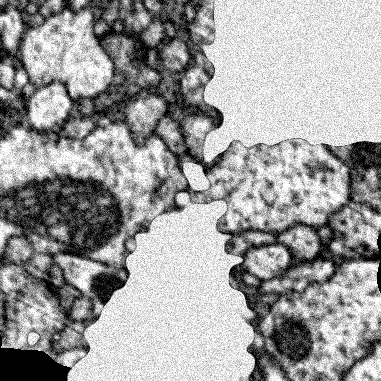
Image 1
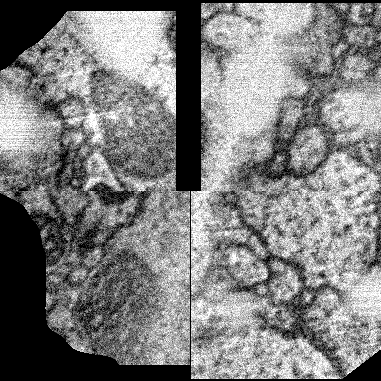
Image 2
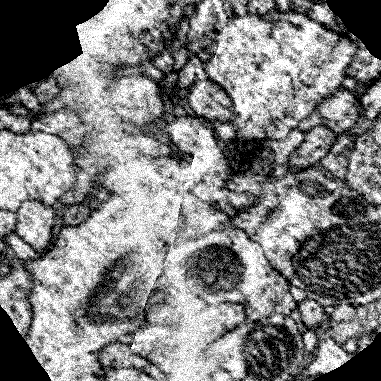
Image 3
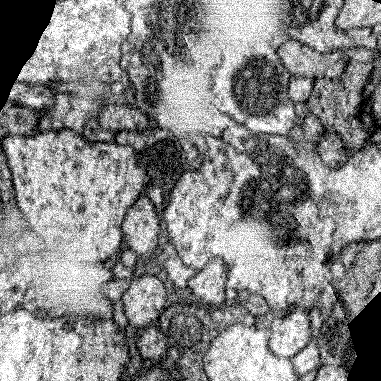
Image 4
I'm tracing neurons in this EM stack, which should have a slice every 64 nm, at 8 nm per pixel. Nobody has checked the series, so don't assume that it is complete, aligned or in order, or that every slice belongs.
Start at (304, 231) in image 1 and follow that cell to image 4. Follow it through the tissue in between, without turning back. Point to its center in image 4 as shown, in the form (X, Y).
(79, 114)

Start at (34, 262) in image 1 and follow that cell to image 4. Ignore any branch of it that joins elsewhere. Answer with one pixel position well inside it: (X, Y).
(312, 128)

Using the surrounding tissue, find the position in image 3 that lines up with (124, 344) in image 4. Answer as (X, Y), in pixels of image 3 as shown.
(110, 61)

